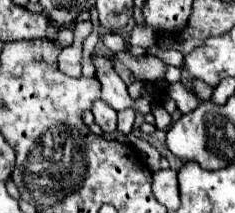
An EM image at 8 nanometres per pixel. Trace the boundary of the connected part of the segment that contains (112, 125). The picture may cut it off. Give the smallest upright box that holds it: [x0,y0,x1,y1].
[93,99,117,133]

